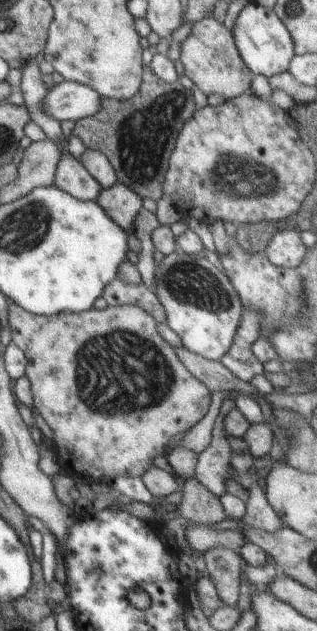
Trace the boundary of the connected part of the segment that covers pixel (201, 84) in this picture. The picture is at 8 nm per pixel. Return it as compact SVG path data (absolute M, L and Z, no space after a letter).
M218 16L202 19L193 25L189 37L180 45L179 60L186 70L185 75L188 76L206 96L217 93L218 95L225 95L227 99L232 99L250 93L252 74L246 68L244 61L240 58L233 39L233 34L225 27Z

